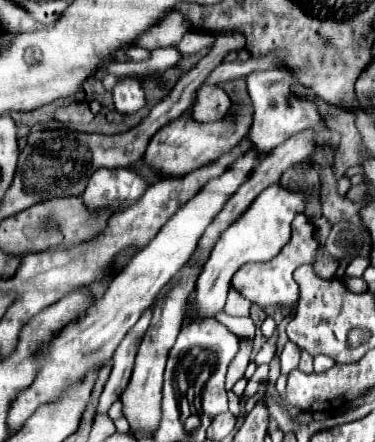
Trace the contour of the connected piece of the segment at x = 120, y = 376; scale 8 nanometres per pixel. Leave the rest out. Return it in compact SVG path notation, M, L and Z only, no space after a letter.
M147 308L147 312L139 318L139 322L127 332L127 338L123 338L123 342L119 344L119 348L115 350L113 356L113 370L111 376L103 388L103 394L99 398L99 406L97 406L97 416L99 414L107 414L107 410L111 408L111 404L121 396L121 392L125 390L131 372L133 372L133 362L139 350L139 342L143 340L143 334L147 332L147 326L151 324L151 308Z

